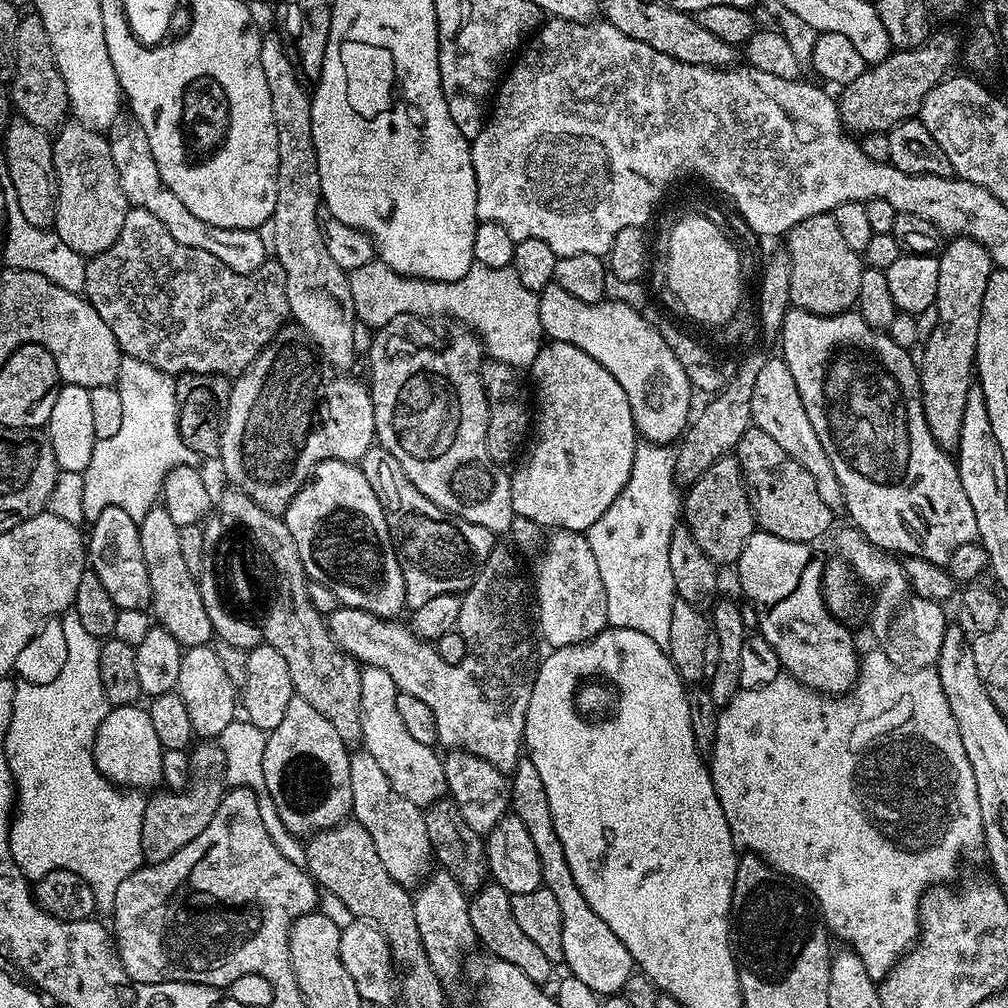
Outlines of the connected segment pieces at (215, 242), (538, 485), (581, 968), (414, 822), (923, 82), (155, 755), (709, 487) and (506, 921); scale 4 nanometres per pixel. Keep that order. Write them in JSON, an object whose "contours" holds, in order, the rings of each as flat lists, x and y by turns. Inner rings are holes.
{"contours":[[[132,115,117,116,111,128,107,129,106,139,114,158,114,170,118,170,118,182,122,182,122,194,126,194,129,205,150,210,150,214,154,214,154,218,158,218,158,222,170,230,170,238,174,238,174,242,182,242,182,246,194,246,194,250,206,250,206,254,214,254,218,262,226,262,226,266,238,274,250,274,269,259,269,245,266,240,264,245,257,229,234,230,226,226,212,226,210,222,202,222,202,218,194,218,194,214,190,214,190,210,178,202,174,190,162,182,162,174,158,174,158,166,150,154,150,144,146,142,146,132]],[[548,340,541,343,538,358,534,358,530,369,530,384,534,389,534,408,536,411,534,436,536,432,536,441,532,444,532,453,529,454,528,461,517,472,511,473,510,502,512,503,512,511,516,516,534,522,541,529,587,533,588,528,594,526,594,522,598,522,598,518,602,518,602,514,606,514,606,510,610,510,610,504,618,498,618,494,626,486,626,482,630,478,630,470,634,466,638,433,636,420,632,417,630,410,630,402,626,398,626,390,622,390,622,386,618,386,614,374,610,374,610,370,606,370,597,360,590,358,590,354,586,354,586,350,578,350,578,346,570,346,570,342,562,342,561,340]],[[522,758,516,764,515,772,510,776,512,790,511,811,522,818,526,830,530,830,530,838,534,838,534,850,538,850,538,862,542,862,543,887,558,898,558,906,562,910,562,954,567,971,574,978,580,979,585,986,590,986,601,998,623,993,626,978,634,971,632,955,622,942,618,942,618,934,590,910,590,902,582,898,582,890,578,882,574,882,574,874,570,874,570,865,566,863,566,850,562,850,562,842,558,842,558,830,554,830,554,818,550,814,550,802,546,802,546,786,542,786,542,777,534,762]],[[366,750,359,751,351,755,350,764,353,817,370,834,374,848,378,851,378,858,390,876,404,887,415,887,427,877,434,856,423,809,390,785,389,778,373,755]],[[933,31,927,44,918,48,906,48,895,51,881,64,865,67,854,82,843,85,841,96,838,96,840,123,849,133,892,131,903,120,911,120,920,111,920,104,930,94,935,84,949,75,951,66,958,60,958,40,948,32]],[[122,704,106,714,102,726,98,726,96,741,92,747,96,765,101,774,124,790,155,789,164,779,162,758,164,749,158,742,158,734,150,722,147,707]],[[729,454,714,462,710,470,706,470,706,474,687,489,682,500,682,520,694,534,694,542,702,546,715,564,735,565,746,542,758,528,744,471,735,455]],[[495,882,485,884,469,899,468,913,477,941,481,945,485,944,493,957,504,959,511,965,518,966,527,977,532,978,538,984,543,986,548,984,547,980,554,972,554,965,550,962,550,958,546,958,546,954,542,954,542,949,518,926,517,920,514,919,512,898,501,884]]]}

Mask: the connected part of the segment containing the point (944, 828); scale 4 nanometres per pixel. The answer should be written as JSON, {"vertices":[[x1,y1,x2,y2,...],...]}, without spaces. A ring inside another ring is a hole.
{"vertices":[[873,650,865,656,863,653,860,675,847,694,821,694,807,688,793,676,782,674,761,688,737,691,725,708,728,709,725,712,723,709,716,717,716,741,710,749,710,771,718,802,722,802,722,810,737,849,762,857,769,868,777,868,811,890,812,896,820,903,820,915,824,917,829,933,835,939,837,936,845,940,848,943,845,945,856,951,873,980,883,980,920,935,920,899,924,893,930,886,951,881,948,879,955,874,960,855,967,848,979,845,984,834,974,770,970,766,970,758,966,758,962,734,958,734,958,722,954,722,954,714,950,714,950,702,946,702,946,694,942,694,938,674,932,668,905,670,899,664,890,662,886,653]]}

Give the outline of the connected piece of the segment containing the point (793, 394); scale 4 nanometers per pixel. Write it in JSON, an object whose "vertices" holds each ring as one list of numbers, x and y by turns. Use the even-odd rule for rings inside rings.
{"vertices":[[783,358,765,359,762,370,758,370,752,399,752,422,755,427,766,430,766,434,770,434,770,438,774,438,774,442,778,442,778,446,782,446,782,450,790,454,790,458,794,458,809,472,814,478,814,486,818,486,822,502,826,502,832,513,840,514,845,511,844,495,838,482,838,474,834,474,834,466,826,450,822,450,822,442,818,442,814,426,810,426,806,406,802,406,802,394,798,394,794,374,790,374,790,366]]}

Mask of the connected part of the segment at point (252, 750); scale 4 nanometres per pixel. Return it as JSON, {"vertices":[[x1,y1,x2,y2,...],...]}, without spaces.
{"vertices":[[237,718,222,730,218,737,220,749,224,752,224,779,233,788,251,788,258,796,258,804,262,810,262,822,266,822,266,834,274,838,274,842,290,858,290,862,304,866,308,859,304,853,305,845,294,833,286,830,286,822,278,818,278,810,274,806,274,798,270,798,266,790,266,774,262,770,262,754,266,754,267,735,258,726,254,726,247,718]]}

